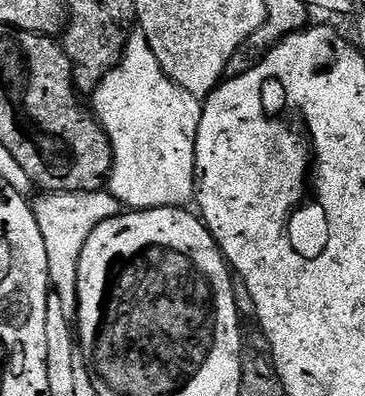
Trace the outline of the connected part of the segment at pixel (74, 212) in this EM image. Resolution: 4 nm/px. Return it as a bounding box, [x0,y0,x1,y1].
[32,190,123,321]

